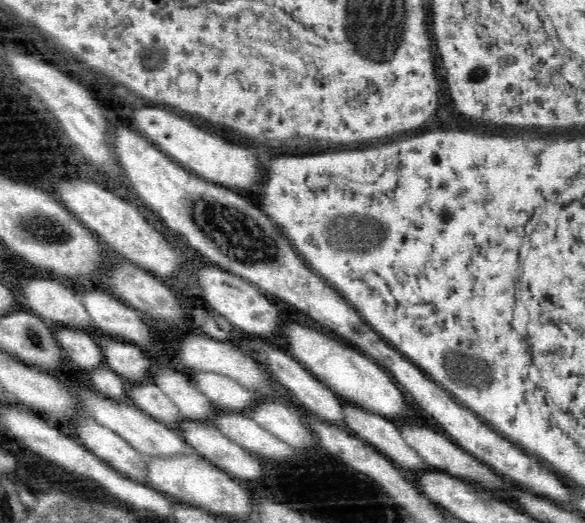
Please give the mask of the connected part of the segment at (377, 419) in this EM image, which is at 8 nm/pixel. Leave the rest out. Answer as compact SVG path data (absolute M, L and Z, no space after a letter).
M354 405L343 406L343 415L344 428L386 454L398 466L406 470L430 469L417 451L408 446L392 420Z

